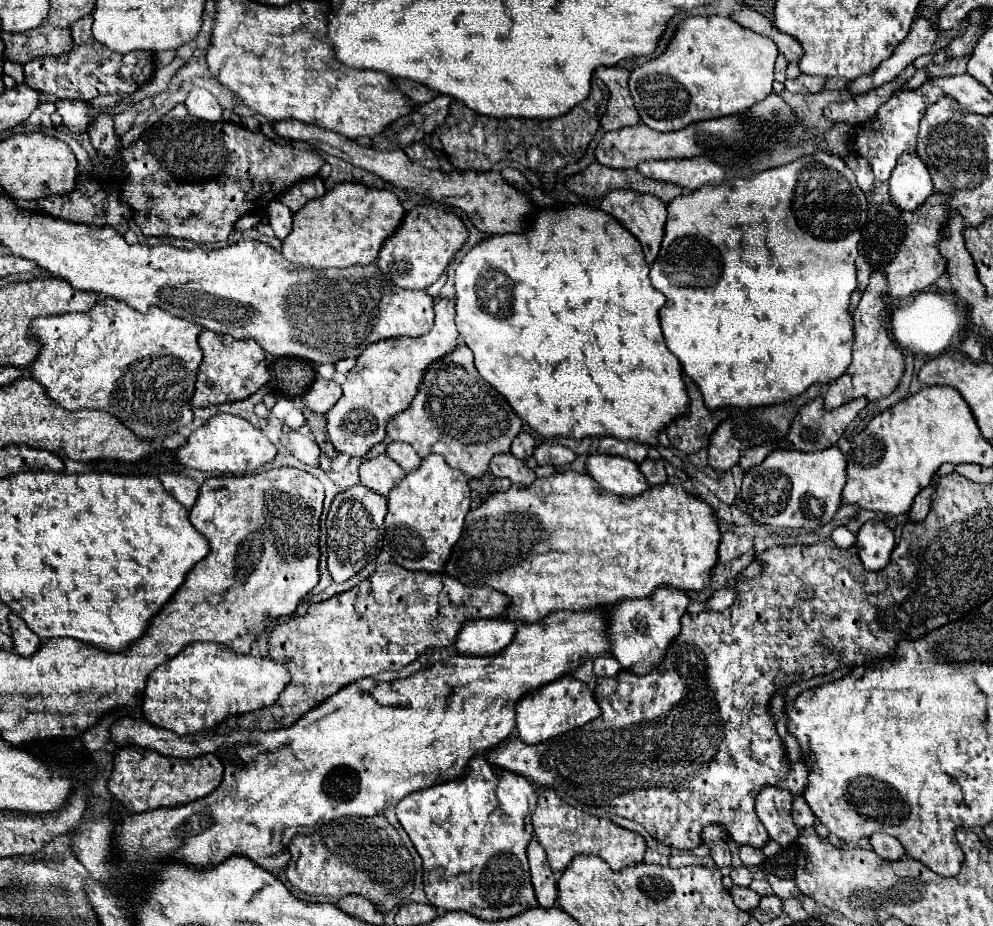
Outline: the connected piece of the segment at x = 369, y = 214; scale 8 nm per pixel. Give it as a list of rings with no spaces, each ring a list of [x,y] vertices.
[[[341,182],[323,198],[307,202],[293,216],[293,230],[283,240],[281,254],[301,268],[347,268],[371,264],[383,242],[397,230],[405,216],[399,198],[387,188],[373,188],[359,182]]]

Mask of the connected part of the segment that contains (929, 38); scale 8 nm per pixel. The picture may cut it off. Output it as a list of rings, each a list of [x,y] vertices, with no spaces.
[[[917,18],[913,22],[913,26],[911,26],[909,36],[905,38],[903,44],[899,44],[899,48],[893,52],[893,56],[889,56],[887,60],[883,60],[883,64],[871,76],[859,76],[859,80],[853,80],[849,84],[851,92],[853,94],[863,94],[863,92],[869,92],[869,90],[879,88],[885,82],[891,82],[915,58],[919,58],[921,54],[931,52],[935,40],[937,40],[937,32],[929,24],[929,20]]]

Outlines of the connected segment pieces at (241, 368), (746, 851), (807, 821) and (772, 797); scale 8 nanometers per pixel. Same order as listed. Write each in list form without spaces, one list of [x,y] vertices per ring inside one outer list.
[[[201,330],[199,346],[203,350],[203,362],[197,374],[195,394],[191,400],[193,408],[207,408],[207,406],[223,404],[223,402],[245,400],[269,380],[265,352],[253,338],[235,340],[233,336],[227,336],[227,334]]]
[[[743,846],[741,848],[741,860],[745,866],[759,866],[765,860],[763,850],[753,848],[753,846]]]
[[[803,796],[793,798],[793,820],[799,826],[799,830],[813,826],[813,822],[815,822],[815,816],[813,816],[811,808],[807,806],[807,802],[803,800]]]
[[[763,788],[757,796],[757,816],[765,824],[771,840],[787,848],[799,830],[791,820],[791,792],[783,794],[779,788]]]

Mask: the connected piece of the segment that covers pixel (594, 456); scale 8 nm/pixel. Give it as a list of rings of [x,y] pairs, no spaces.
[[[591,452],[587,456],[585,468],[599,486],[619,496],[637,496],[647,490],[645,476],[641,474],[639,464],[633,460],[603,452]]]

